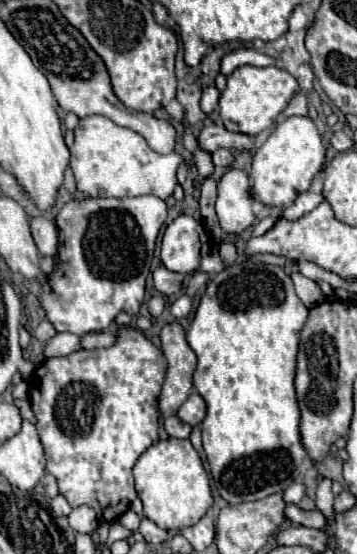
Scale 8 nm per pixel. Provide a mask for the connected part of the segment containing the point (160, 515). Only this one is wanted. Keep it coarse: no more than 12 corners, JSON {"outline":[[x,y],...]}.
{"outline":[[189,439],[137,459],[145,517],[165,531],[195,525],[213,503]]}

